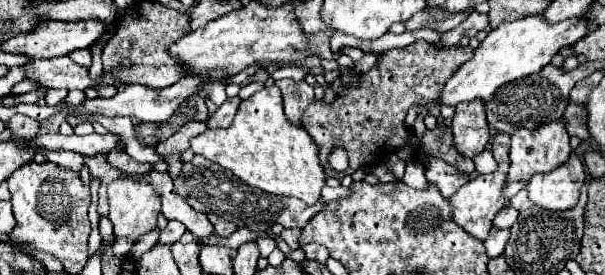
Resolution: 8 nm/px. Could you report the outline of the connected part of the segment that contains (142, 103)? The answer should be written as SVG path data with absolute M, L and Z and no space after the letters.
M184 77L182 81L166 87L166 89L146 89L144 85L126 85L122 87L116 97L112 99L86 99L86 103L82 103L76 111L78 113L90 113L90 115L104 115L104 117L122 117L122 115L128 115L128 117L136 117L138 121L154 121L154 123L160 123L160 121L168 121L176 109L192 95L200 93L204 81L198 81L198 77Z

